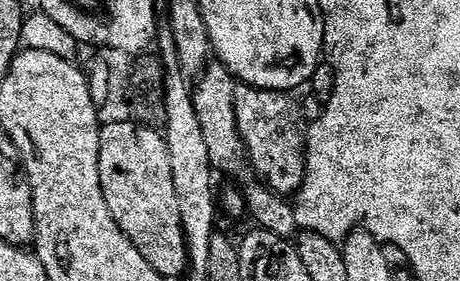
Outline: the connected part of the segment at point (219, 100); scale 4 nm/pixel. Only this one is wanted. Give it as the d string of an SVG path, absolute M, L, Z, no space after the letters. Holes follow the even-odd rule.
M220 63L210 64L198 78L196 89L192 90L192 99L199 123L203 143L207 147L210 168L229 177L248 196L248 207L258 228L270 231L282 239L289 239L298 232L298 214L283 199L277 200L270 186L257 182L257 173L251 164L247 145L237 130L237 117L234 113L236 98L236 80ZM256 181L257 183L254 183Z

